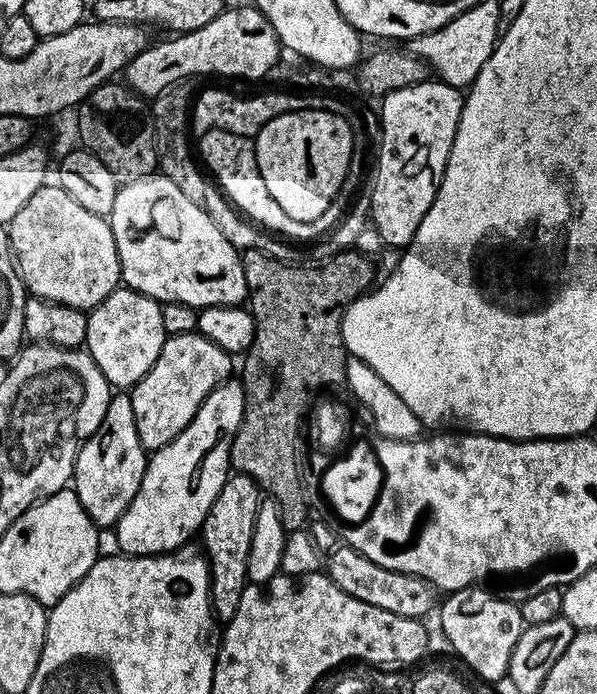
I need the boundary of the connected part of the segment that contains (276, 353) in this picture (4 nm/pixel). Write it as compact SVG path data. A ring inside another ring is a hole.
M253 248L243 249L242 259L248 287L246 304L254 318L256 329L254 342L243 357L244 417L232 440L230 464L239 475L255 480L269 497L276 500L283 529L289 534L296 529L303 529L306 524L304 488L296 473L296 439L302 436L306 413L321 395L319 392L331 384L345 383L344 368L350 357L342 338L342 318L348 307L373 287L377 279L376 268L360 250L339 252L333 260L307 266L308 268L299 268L296 262L276 260Z

